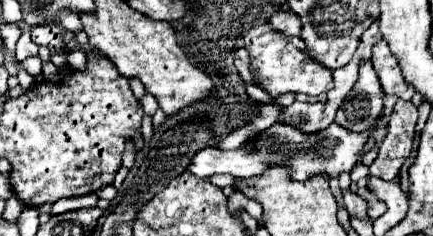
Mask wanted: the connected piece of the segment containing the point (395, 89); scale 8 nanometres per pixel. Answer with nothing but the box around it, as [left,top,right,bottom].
[372,41,414,99]

